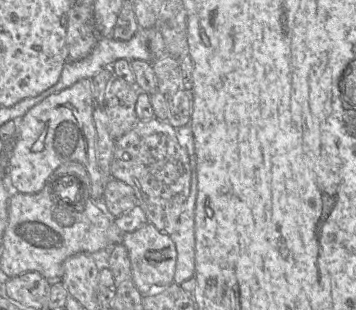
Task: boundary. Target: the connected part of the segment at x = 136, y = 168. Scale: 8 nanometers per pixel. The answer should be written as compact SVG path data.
M157 118L139 120L125 135L116 139L110 168L111 179L129 185L147 217L159 231L174 233L191 187L189 157L180 146L175 129Z

